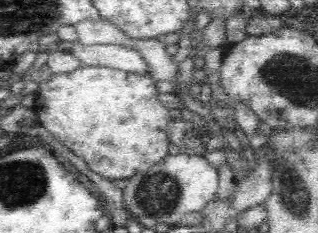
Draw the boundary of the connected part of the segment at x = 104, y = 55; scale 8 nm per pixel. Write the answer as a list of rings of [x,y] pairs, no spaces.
[[[78,41],[68,45],[68,50],[83,66],[109,67],[127,74],[142,74],[150,77],[148,64],[134,49],[115,44],[84,46]]]

